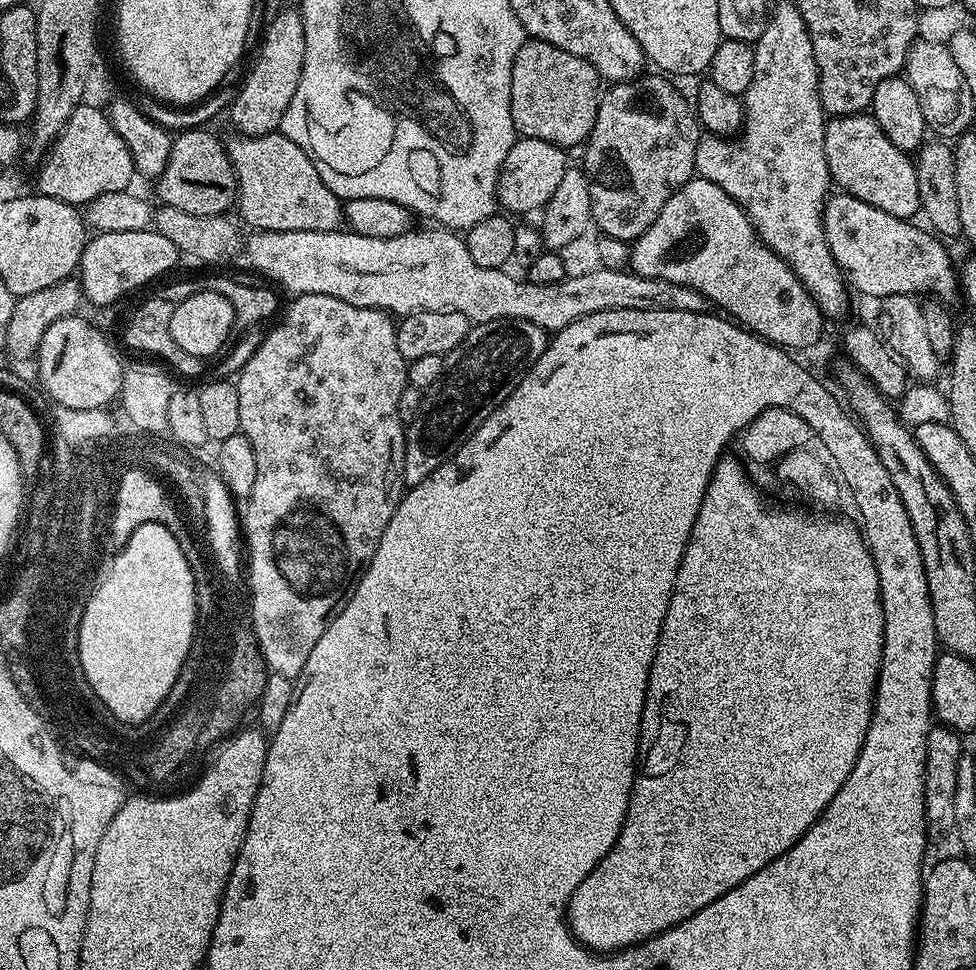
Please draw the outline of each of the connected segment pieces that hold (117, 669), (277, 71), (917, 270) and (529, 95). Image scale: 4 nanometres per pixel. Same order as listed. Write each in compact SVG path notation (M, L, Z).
M156 521L146 522L145 525L138 526L129 535L129 540L124 548L111 558L107 568L108 573L105 574L104 581L96 589L91 589L90 595L85 602L85 612L80 619L80 637L78 638L80 661L82 662L82 670L86 674L86 682L90 682L94 694L98 694L98 698L102 703L109 707L110 713L114 714L122 723L140 724L158 710L159 704L177 687L177 681L182 676L180 671L185 671L184 648L189 646L188 635L196 632L196 583L192 577L190 566L183 556L182 549L178 546L177 539L174 538L174 534L166 526L160 525Z
M295 7L280 12L268 24L264 32L264 41L260 44L260 53L240 88L240 93L234 96L230 104L232 112L232 124L235 131L242 136L265 136L277 131L290 106L290 98L294 98L294 90L298 90L298 82L302 78L302 66L304 65L304 23L300 21L300 13Z
M837 191L824 203L824 233L830 254L844 273L845 281L864 296L883 298L928 292L924 294L941 302L949 302L958 296L958 268L955 263L952 265L952 256L944 249L945 241L931 231L924 231L911 220L894 218L894 214L886 214L886 210L878 210L870 206L870 202L862 202L849 192Z
M525 39L514 58L510 82L510 114L520 136L542 138L542 142L556 144L565 150L572 150L575 144L583 145L596 121L601 95L602 81L594 66L574 54L566 54L566 50L558 50L558 46L550 46L550 42Z

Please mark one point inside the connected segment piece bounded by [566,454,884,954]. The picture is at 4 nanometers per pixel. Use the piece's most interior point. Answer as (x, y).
(762, 689)

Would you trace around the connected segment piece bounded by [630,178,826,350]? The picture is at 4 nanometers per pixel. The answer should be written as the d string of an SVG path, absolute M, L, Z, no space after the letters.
M699 178L686 181L668 199L666 206L662 206L652 225L638 239L631 241L630 248L630 268L637 275L692 287L705 296L709 305L717 304L721 313L732 317L762 339L779 344L785 350L812 348L824 332L826 317L814 298L804 289L804 283L797 278L794 270L790 270L790 266L781 256L774 254L774 250L770 250L760 241L756 227L738 206L738 202L734 202L734 198L730 198L730 194L722 190L722 186L714 186L714 182Z

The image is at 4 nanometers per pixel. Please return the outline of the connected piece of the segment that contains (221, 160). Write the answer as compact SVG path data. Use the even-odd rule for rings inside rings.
M203 127L190 128L173 139L170 162L166 162L166 170L155 181L154 188L169 208L186 210L186 214L199 216L222 216L238 200L236 169L228 159L222 140L220 144L214 133L204 131L208 130Z

